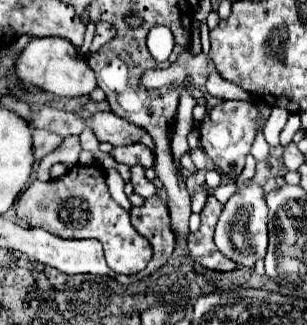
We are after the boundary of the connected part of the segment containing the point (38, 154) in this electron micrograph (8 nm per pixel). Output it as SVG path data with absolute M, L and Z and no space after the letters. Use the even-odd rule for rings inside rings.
M33 131L33 157L41 161L47 153L51 153L63 141L61 135L49 131Z

